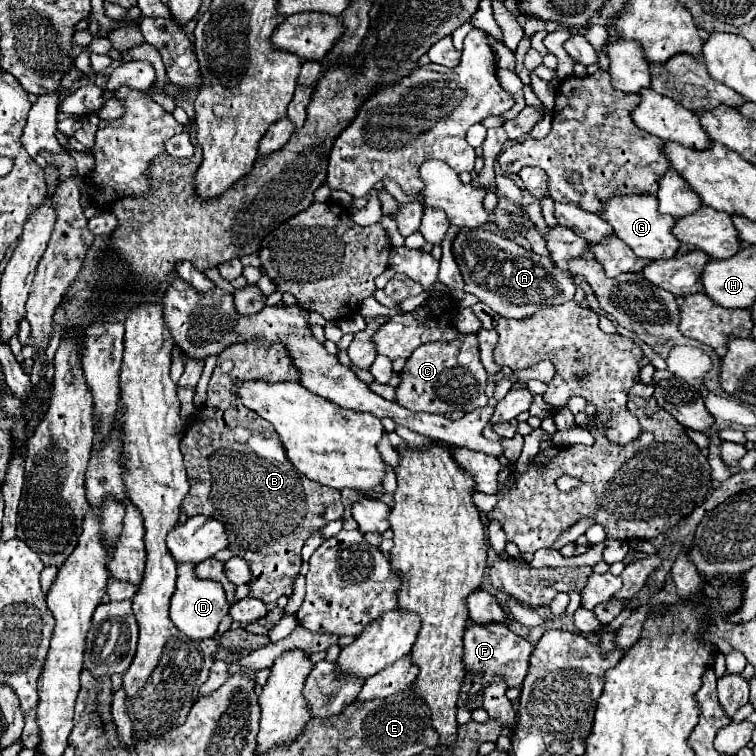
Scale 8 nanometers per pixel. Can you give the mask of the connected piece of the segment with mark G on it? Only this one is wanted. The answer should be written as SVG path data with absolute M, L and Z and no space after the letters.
M630 193L614 195L604 203L600 217L614 227L616 237L620 237L638 257L652 259L652 261L654 259L668 259L680 247L680 241L674 239L674 235L670 233L676 219L670 215L658 213L656 195L630 195Z

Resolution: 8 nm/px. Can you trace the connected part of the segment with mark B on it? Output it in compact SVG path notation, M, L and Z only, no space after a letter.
M254 339L254 343L236 343L234 347L228 347L224 353L220 353L208 383L206 403L200 407L194 423L186 429L180 443L190 481L190 493L184 497L182 509L186 515L222 519L228 535L228 549L234 555L246 559L250 565L252 579L248 583L248 597L260 599L262 603L272 603L280 595L292 593L292 581L300 573L300 549L306 537L318 529L320 523L340 519L344 505L338 489L308 481L306 475L302 475L284 453L280 453L282 443L270 423L266 423L260 415L254 415L254 411L246 411L246 407L242 407L234 391L238 391L238 383L248 379L264 379L270 383L298 381L298 369L290 363L290 355L286 355L282 343L266 343L266 339Z

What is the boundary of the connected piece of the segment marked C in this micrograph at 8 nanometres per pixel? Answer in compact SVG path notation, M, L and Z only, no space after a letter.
M476 333L460 335L454 343L426 343L416 348L408 357L402 373L400 385L396 387L396 403L410 411L426 413L454 413L454 411L474 411L488 403L486 389L486 369L480 363L478 337Z

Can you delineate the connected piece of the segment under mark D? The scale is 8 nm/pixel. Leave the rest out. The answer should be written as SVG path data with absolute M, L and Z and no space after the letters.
M194 563L178 565L178 581L170 603L170 619L186 637L194 641L212 639L218 633L218 625L228 615L228 611L230 603L226 603L226 593L220 583L198 579L194 575Z

